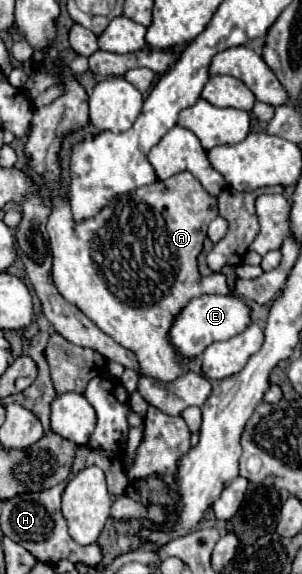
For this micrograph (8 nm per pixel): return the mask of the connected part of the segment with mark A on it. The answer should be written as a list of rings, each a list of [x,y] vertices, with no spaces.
[[[177,173],[165,181],[157,181],[153,185],[147,185],[147,187],[139,187],[133,191],[133,195],[121,195],[117,197],[117,211],[101,211],[95,219],[89,219],[89,221],[83,221],[81,225],[75,225],[73,223],[73,217],[71,217],[71,209],[69,205],[55,195],[53,199],[53,209],[51,209],[51,215],[49,215],[49,223],[47,223],[47,229],[49,229],[49,237],[51,237],[51,251],[53,251],[53,281],[59,289],[59,293],[73,305],[77,305],[103,333],[107,333],[109,337],[113,337],[121,347],[127,347],[135,353],[137,361],[139,361],[139,369],[125,369],[123,375],[121,375],[121,385],[133,393],[137,389],[137,383],[139,383],[139,377],[141,375],[147,375],[147,377],[153,377],[153,379],[159,379],[159,381],[175,381],[177,377],[183,377],[185,375],[185,367],[179,359],[179,355],[175,353],[173,345],[169,343],[167,339],[167,331],[175,319],[175,315],[193,299],[193,297],[201,297],[205,293],[217,293],[217,295],[227,295],[229,289],[227,289],[226,277],[222,273],[212,273],[209,276],[199,275],[199,269],[197,269],[197,255],[201,253],[203,249],[203,241],[207,237],[207,225],[217,217],[217,199],[215,197],[209,197],[209,193],[205,193],[203,185],[191,175],[191,173]]]

